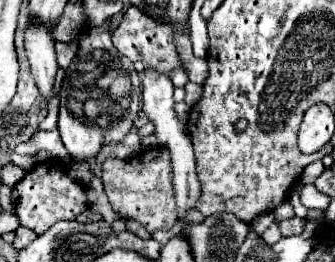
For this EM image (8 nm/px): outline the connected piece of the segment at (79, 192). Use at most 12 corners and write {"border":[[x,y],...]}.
{"border":[[56,160],[16,184],[16,216],[40,234],[86,210],[82,184]]}

